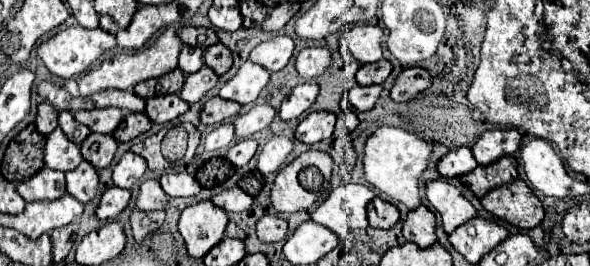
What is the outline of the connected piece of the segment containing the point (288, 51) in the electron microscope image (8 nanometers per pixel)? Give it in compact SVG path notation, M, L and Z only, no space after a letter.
M275 36L251 50L251 60L265 66L269 72L279 72L293 56L295 42L291 36Z

